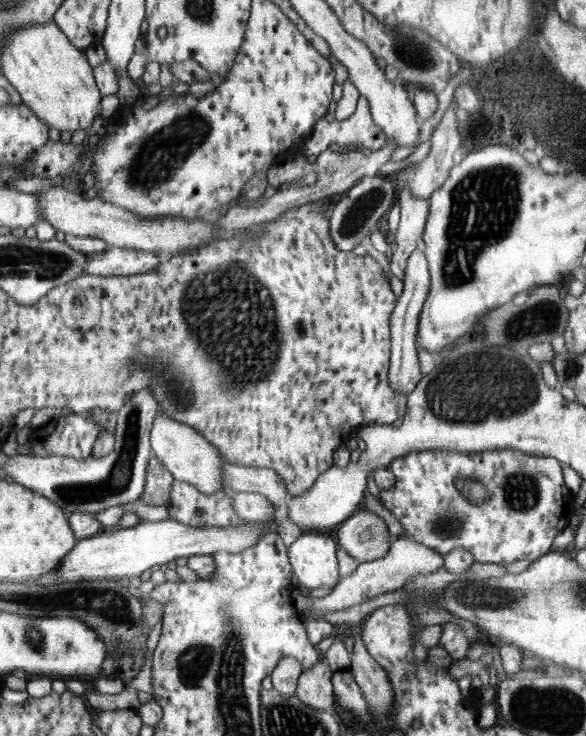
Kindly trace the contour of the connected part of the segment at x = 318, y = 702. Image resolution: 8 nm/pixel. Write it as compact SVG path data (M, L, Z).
M320 660L300 674L294 695L316 710L339 714L333 693L332 676L329 664Z

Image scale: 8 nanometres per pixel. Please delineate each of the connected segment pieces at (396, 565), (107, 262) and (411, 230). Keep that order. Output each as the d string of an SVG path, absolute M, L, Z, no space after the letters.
M404 534L398 538L392 539L390 550L386 556L370 563L361 563L354 573L348 577L343 577L332 592L324 598L311 598L307 592L296 586L298 579L294 575L294 606L298 608L300 614L306 614L307 617L316 619L316 616L326 616L330 612L340 612L352 606L360 606L366 602L372 602L380 594L394 592L406 585L406 581L414 579L419 575L432 575L444 566L442 555L428 546L415 542L415 540Z
M111 247L101 253L88 255L84 274L94 276L132 276L149 273L161 264L163 258L150 251Z
M409 186L399 191L400 222L395 238L396 250L389 259L391 273L403 280L410 255L421 246L429 216L429 202L413 196Z

